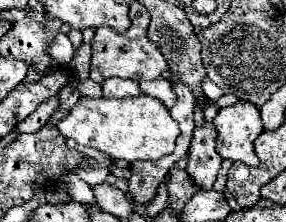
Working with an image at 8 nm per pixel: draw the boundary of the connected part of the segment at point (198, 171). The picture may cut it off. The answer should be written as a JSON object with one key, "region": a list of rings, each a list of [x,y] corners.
{"region":[[[207,124],[203,128],[195,128],[191,148],[189,148],[189,164],[187,174],[195,184],[199,184],[199,190],[211,190],[215,176],[221,168],[221,156],[215,150],[215,138],[217,132],[213,124]]]}

